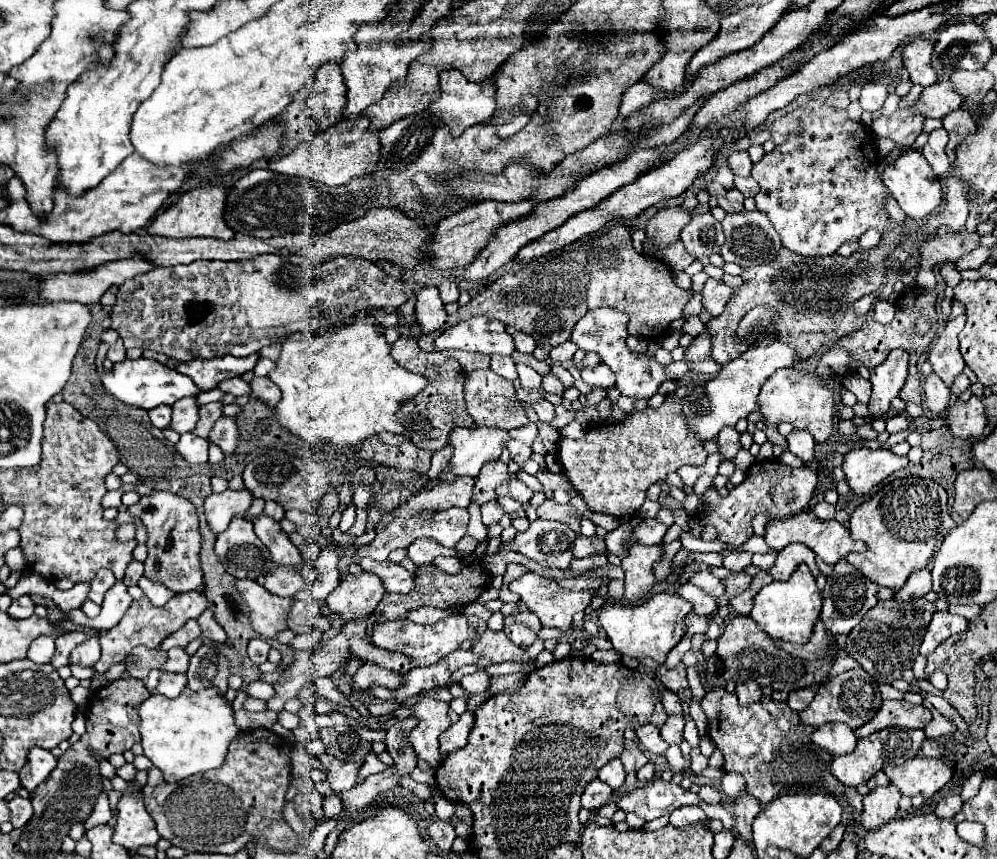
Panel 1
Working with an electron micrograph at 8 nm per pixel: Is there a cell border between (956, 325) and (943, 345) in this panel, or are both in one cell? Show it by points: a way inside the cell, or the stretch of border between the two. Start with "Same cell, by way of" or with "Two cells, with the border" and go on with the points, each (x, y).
Same cell, by way of (948, 335)

